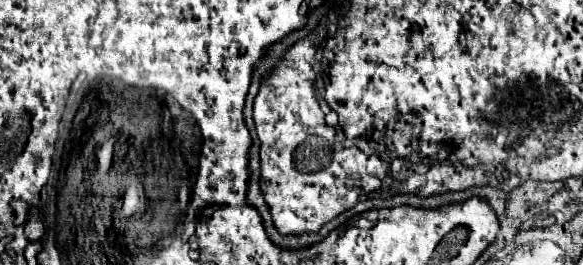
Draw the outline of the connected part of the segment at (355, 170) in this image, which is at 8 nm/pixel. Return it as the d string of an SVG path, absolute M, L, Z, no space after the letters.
M307 39L296 44L288 50L283 62L275 66L273 74L261 84L261 90L253 104L253 120L257 136L261 140L261 188L265 202L271 208L273 222L281 234L317 232L325 222L349 210L367 192L385 188L387 172L390 172L390 162L383 162L378 155L367 156L357 146L345 148L345 142L339 140L339 128L325 124L325 116L315 90L313 65L316 63L317 49Z

